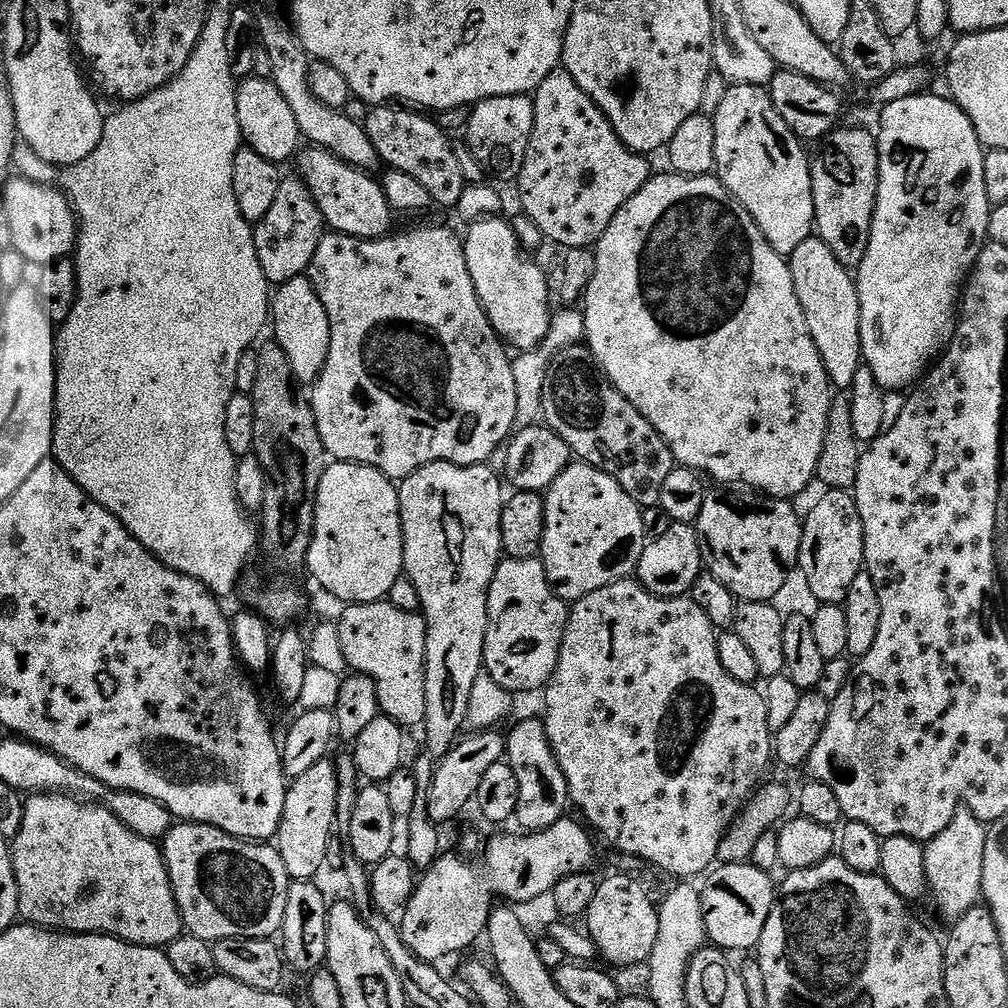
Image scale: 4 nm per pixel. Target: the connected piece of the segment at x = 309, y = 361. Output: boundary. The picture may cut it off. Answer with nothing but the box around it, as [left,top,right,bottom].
[270,275,330,385]

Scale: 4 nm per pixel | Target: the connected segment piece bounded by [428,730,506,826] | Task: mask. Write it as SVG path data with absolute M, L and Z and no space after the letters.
M489 730L466 736L453 744L452 749L435 765L433 782L428 792L428 806L429 818L437 826L443 826L447 820L463 813L466 802L476 798L478 794L482 774L486 774L490 766L501 763L506 756L506 736L503 731Z

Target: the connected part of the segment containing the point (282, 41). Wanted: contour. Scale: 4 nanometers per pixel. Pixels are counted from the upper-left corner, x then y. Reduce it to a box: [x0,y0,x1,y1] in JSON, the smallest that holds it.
[256,12,382,173]

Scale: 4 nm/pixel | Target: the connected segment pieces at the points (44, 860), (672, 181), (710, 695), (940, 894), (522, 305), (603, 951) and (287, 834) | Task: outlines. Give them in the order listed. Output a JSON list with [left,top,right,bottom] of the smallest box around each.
[[11,792,182,949],[582,175,834,498],[542,578,774,878],[924,810,988,922],[463,218,554,352],[586,876,660,968],[274,758,339,881]]

